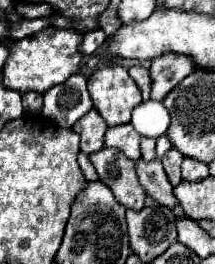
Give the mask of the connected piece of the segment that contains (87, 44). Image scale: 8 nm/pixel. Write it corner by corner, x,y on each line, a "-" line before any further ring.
95,29
83,35
83,41
79,45
79,53
81,55
93,55
101,45
105,43
105,33
103,29

